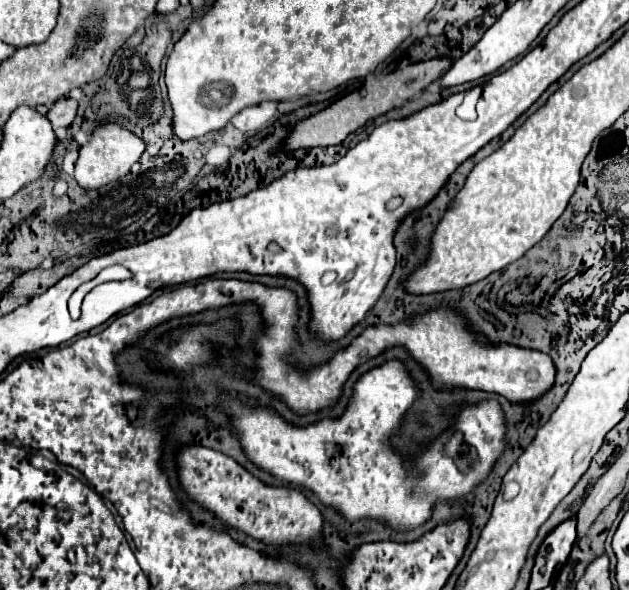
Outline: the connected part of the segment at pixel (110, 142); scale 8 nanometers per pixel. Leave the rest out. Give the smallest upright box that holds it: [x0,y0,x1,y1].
[73,124,145,190]

